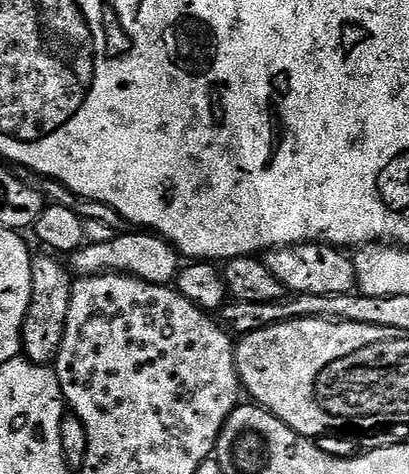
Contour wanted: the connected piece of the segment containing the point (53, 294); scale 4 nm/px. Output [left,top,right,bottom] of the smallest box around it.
[20,256,74,366]

